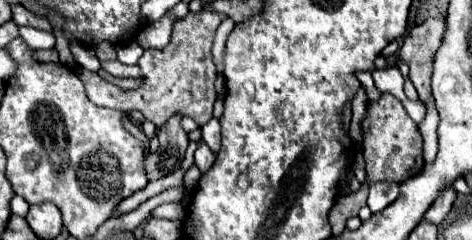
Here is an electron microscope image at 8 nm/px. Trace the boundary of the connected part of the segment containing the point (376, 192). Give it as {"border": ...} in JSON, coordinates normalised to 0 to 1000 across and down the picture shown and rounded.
{"border":[[[824,750],[790,758],[790,767],[782,775],[778,858],[786,867],[786,883],[807,883],[807,875],[820,867],[828,842],[837,842],[841,817],[845,817],[845,767],[841,767],[841,758],[824,758]]]}

